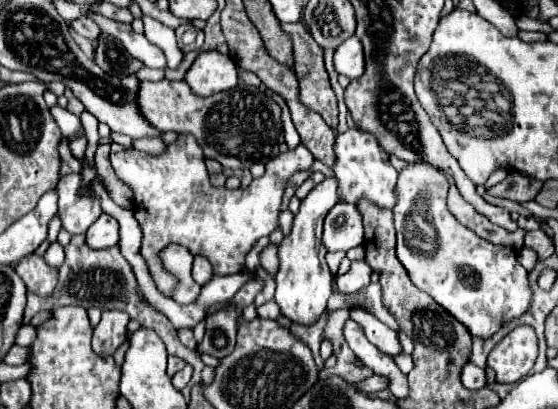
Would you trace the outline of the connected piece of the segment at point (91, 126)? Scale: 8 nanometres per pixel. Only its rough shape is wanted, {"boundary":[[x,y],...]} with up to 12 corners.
{"boundary":[[84,112],[80,116],[86,132],[86,154],[82,166],[94,166],[94,154],[100,144],[98,120]]}

